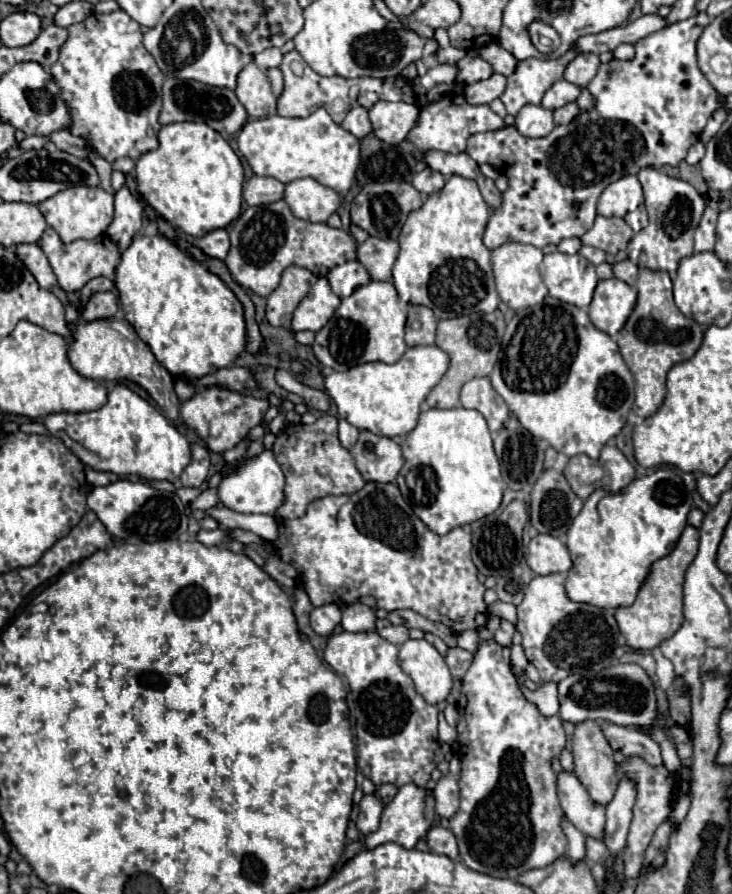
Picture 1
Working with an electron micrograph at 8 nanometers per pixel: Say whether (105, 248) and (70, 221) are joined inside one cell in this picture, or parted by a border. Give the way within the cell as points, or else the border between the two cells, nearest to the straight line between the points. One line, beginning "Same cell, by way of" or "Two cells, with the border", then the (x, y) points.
Two cells, with the border (48, 227), (54, 228), (65, 244), (70, 244), (80, 239), (94, 240), (101, 234), (106, 233)

